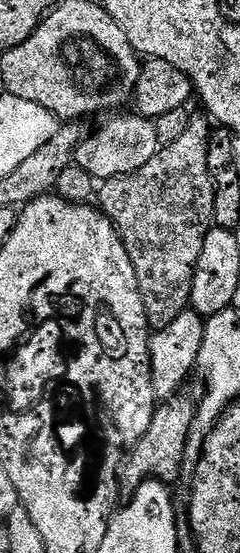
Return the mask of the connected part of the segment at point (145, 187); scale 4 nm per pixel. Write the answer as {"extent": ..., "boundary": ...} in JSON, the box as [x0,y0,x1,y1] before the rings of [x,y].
{"extent":[96,117,214,331],"boundary":[[[191,117],[180,140],[161,147],[158,154],[152,156],[148,164],[144,164],[144,168],[131,174],[121,174],[119,178],[105,179],[96,194],[97,205],[102,213],[114,221],[128,252],[128,260],[132,260],[151,331],[168,328],[168,324],[172,324],[172,320],[176,320],[176,316],[180,316],[180,312],[190,306],[196,260],[200,260],[204,236],[211,230],[214,220],[214,181],[208,168],[208,144],[212,126],[205,117],[202,118]]]}

